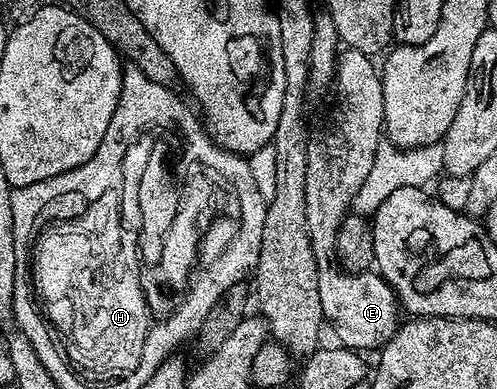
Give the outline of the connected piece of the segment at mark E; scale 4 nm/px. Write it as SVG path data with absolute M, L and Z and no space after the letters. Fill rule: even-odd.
M342 50L337 56L337 74L333 76L331 92L337 100L329 115L329 124L312 132L307 145L307 229L311 233L311 253L315 253L315 265L319 277L319 305L326 324L333 326L336 342L358 353L366 353L374 347L380 349L397 332L399 300L393 286L376 270L347 271L335 262L337 258L337 230L346 215L350 214L353 198L359 193L376 159L375 150L383 143L385 110L383 109L383 85L378 64L370 56L358 51Z

